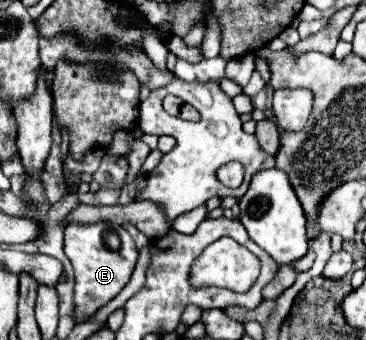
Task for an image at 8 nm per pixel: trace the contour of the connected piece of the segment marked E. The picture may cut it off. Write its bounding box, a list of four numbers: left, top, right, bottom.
[64,220,138,322]

